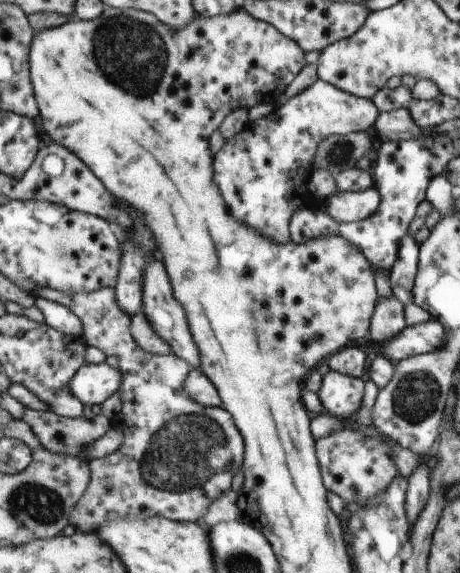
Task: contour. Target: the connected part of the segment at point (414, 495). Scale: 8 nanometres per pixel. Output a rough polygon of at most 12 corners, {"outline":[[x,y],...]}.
{"outline":[[430,463],[407,478],[407,518],[412,526],[430,492]]}

